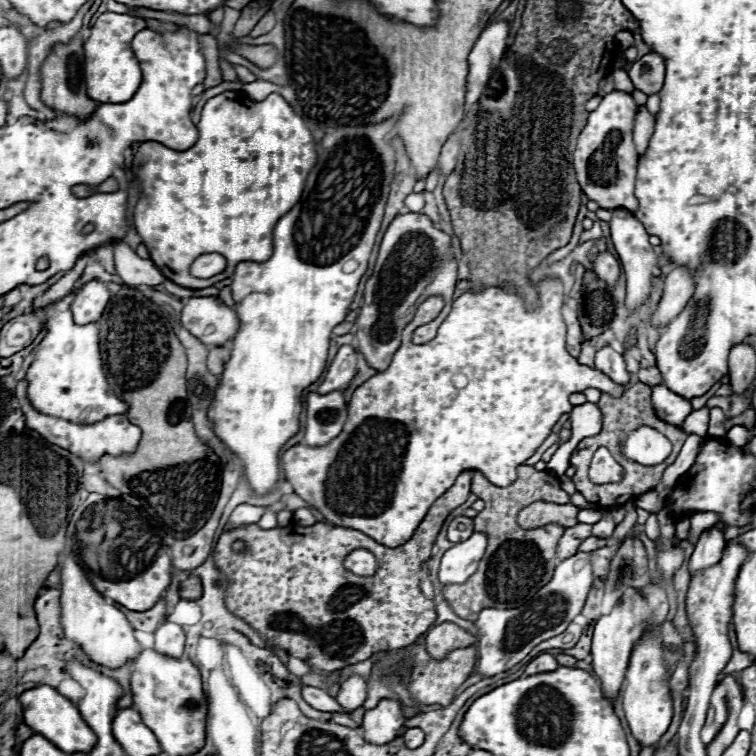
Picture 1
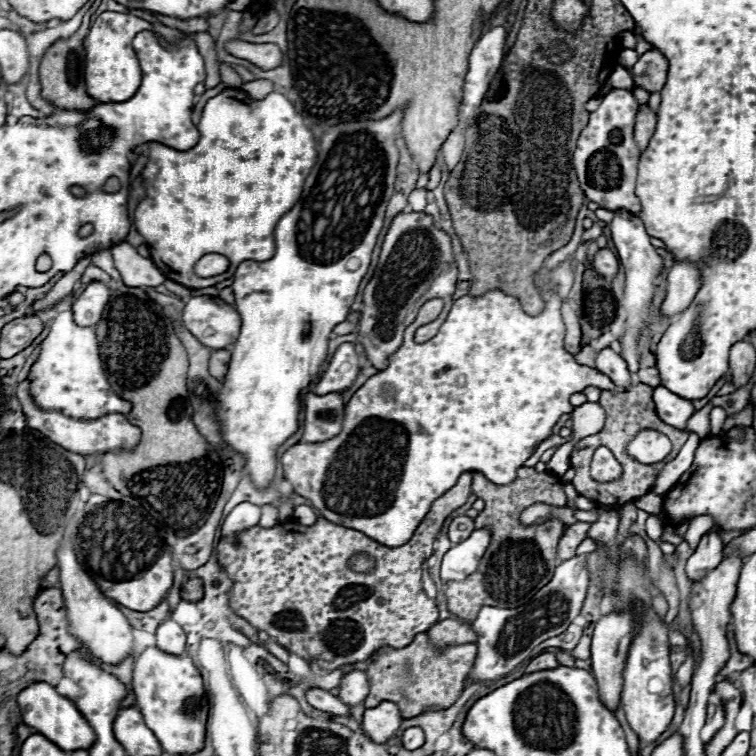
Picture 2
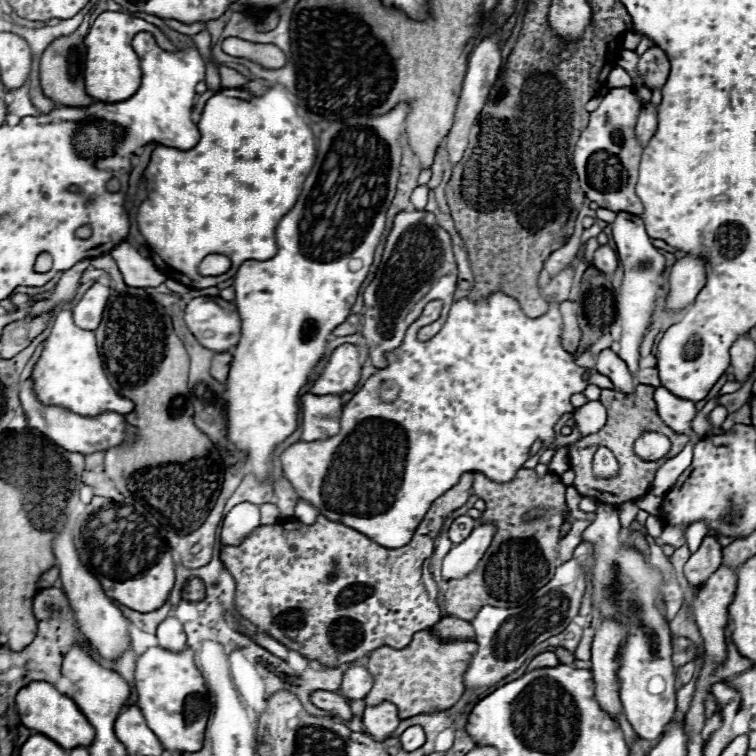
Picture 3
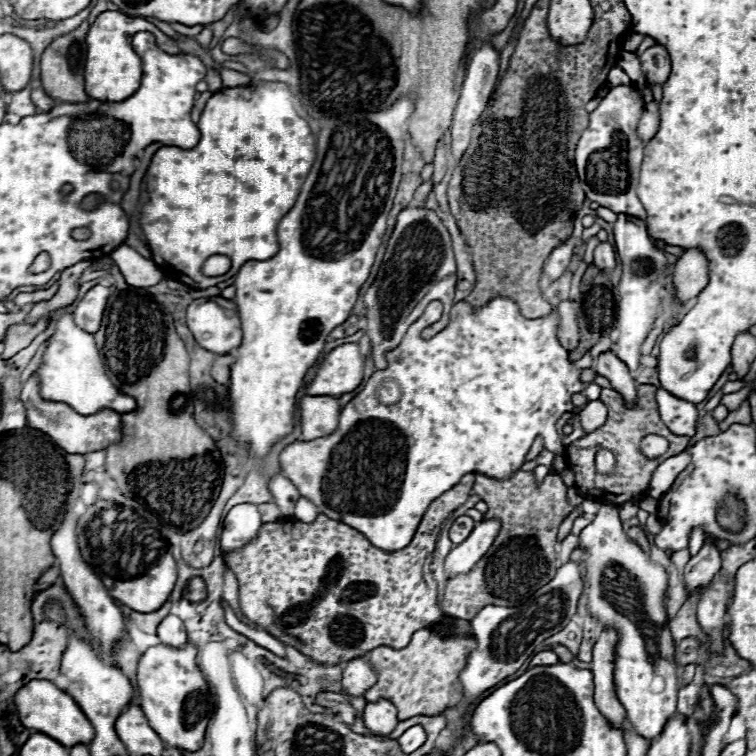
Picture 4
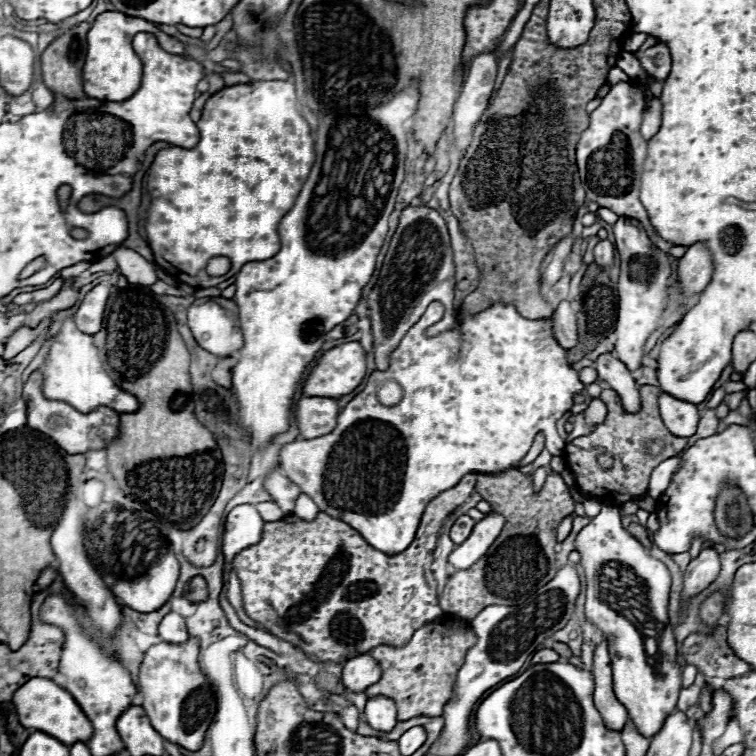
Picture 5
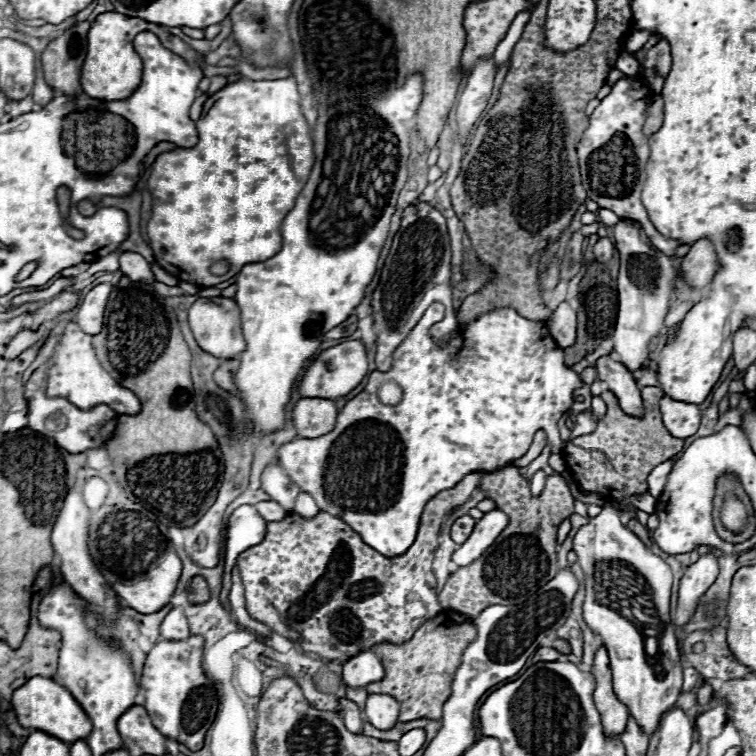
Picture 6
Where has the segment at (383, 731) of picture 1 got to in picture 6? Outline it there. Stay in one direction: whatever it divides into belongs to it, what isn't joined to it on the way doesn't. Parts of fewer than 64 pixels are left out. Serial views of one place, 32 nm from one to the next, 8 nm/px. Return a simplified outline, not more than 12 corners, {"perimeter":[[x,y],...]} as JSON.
{"perimeter":[[386,694],[366,700],[366,720],[378,730],[398,722],[398,702]]}

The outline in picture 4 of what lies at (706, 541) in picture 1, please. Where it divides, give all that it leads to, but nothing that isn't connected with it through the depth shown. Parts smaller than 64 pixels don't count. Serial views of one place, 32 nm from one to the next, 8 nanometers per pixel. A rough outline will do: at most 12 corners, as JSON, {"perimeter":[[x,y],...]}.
{"perimeter":[[706,538],[684,568],[690,592],[704,588],[720,570],[720,550]]}

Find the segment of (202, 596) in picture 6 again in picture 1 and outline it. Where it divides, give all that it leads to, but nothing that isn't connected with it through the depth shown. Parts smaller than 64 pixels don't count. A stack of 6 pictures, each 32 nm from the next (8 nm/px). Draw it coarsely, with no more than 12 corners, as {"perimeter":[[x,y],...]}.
{"perimeter":[[200,578],[180,582],[180,596],[196,600],[202,596]]}

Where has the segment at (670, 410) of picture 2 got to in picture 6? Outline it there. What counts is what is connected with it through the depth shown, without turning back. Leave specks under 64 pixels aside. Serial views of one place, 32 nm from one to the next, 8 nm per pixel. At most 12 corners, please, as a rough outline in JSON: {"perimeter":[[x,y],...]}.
{"perimeter":[[662,396],[660,410],[666,428],[676,438],[698,430],[696,404]]}

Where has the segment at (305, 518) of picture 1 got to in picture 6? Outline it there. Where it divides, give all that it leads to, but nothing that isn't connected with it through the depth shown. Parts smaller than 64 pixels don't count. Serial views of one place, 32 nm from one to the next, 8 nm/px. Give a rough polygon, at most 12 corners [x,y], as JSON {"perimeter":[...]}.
{"perimeter":[[300,492],[294,504],[298,516],[310,520],[320,512],[312,496]]}

